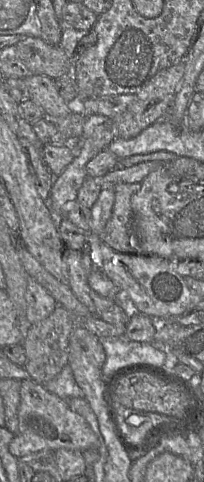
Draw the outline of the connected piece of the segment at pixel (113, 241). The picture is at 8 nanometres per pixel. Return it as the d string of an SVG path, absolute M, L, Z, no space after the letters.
M124 183L114 187L115 201L112 214L100 238L116 252L141 254L131 208L131 198L140 188L141 183Z

